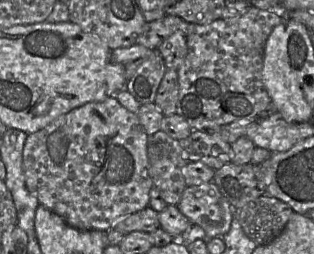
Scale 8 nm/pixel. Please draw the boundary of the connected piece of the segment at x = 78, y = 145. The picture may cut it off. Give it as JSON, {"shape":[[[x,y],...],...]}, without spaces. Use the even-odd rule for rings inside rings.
{"shape":[[[115,98],[88,102],[27,135],[22,154],[26,187],[40,204],[59,215],[71,227],[107,232],[121,219],[149,205],[153,181],[149,175],[147,140],[148,135],[137,114],[128,111]]]}

